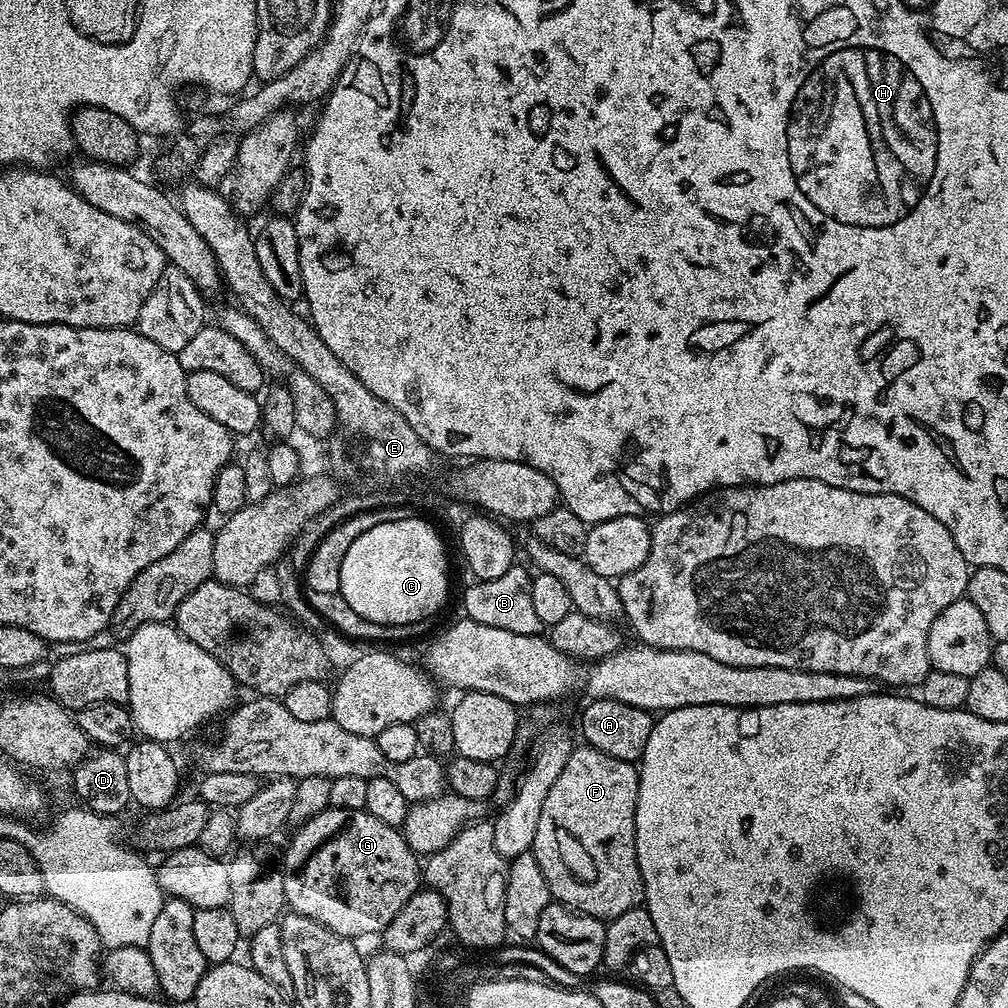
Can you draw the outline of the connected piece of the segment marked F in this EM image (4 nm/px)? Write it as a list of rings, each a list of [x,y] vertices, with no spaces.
[[[587,746],[573,747],[566,766],[562,766],[562,774],[554,778],[554,786],[550,786],[546,802],[542,802],[542,814],[532,843],[532,857],[542,866],[542,878],[546,878],[553,901],[605,922],[643,905],[644,883],[636,861],[634,826],[639,785],[640,773],[633,761],[610,758],[610,754]]]

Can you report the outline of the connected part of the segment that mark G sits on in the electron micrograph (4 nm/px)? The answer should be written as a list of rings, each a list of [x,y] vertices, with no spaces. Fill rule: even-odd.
[[[329,806],[324,812],[314,814],[292,833],[288,849],[282,852],[287,907],[293,913],[305,915],[338,935],[357,938],[368,936],[371,932],[383,933],[394,914],[398,914],[398,910],[402,910],[402,906],[406,906],[406,902],[410,902],[410,898],[421,887],[422,864],[417,853],[404,841],[403,831],[386,826],[386,822],[378,822],[378,818],[368,812]]]

